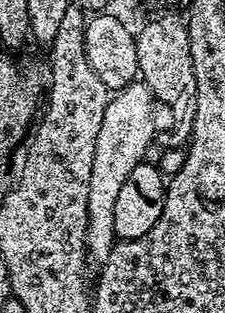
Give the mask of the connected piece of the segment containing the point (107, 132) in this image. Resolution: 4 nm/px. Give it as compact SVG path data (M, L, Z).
M135 82L115 93L104 110L104 122L100 122L100 134L96 134L96 155L92 157L92 178L88 182L88 230L86 251L89 259L101 266L114 249L114 219L116 218L116 197L120 186L128 182L128 174L147 159L146 151L154 140L154 112L161 111L161 104L145 84Z

